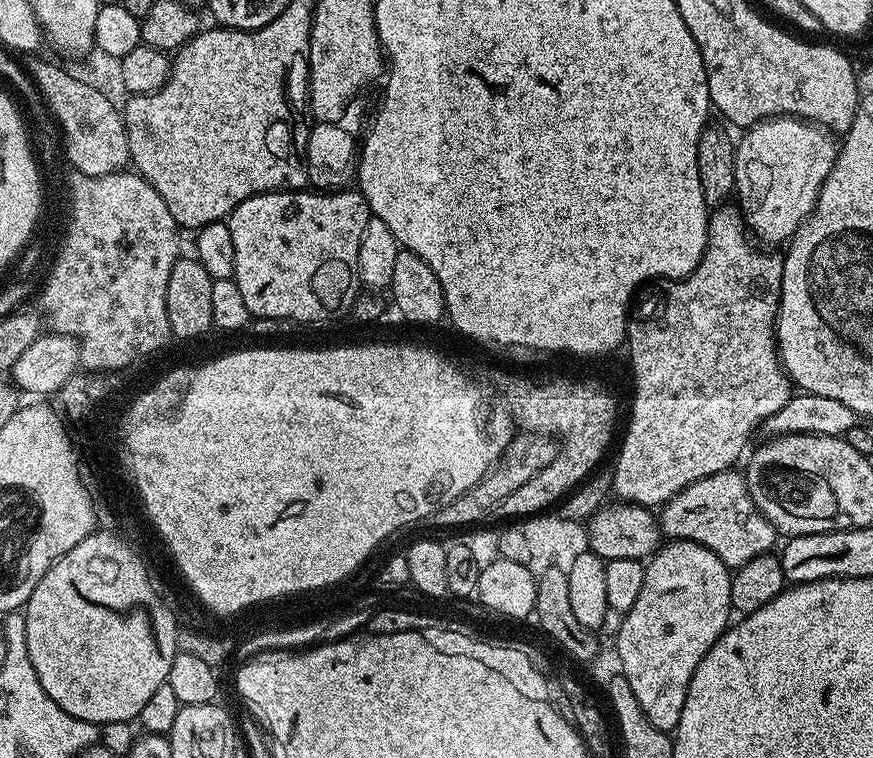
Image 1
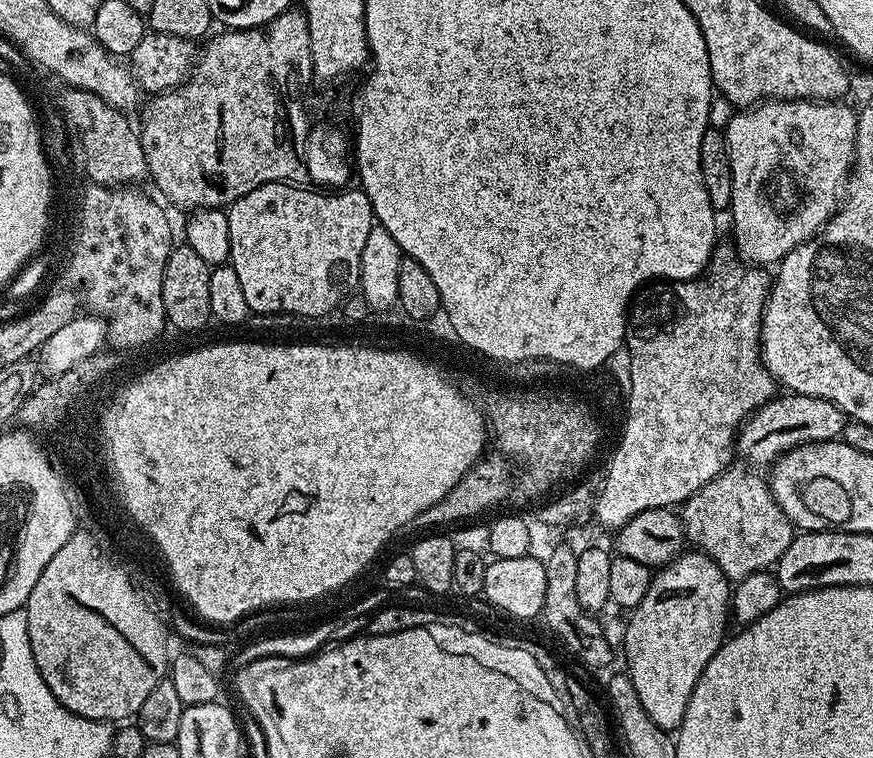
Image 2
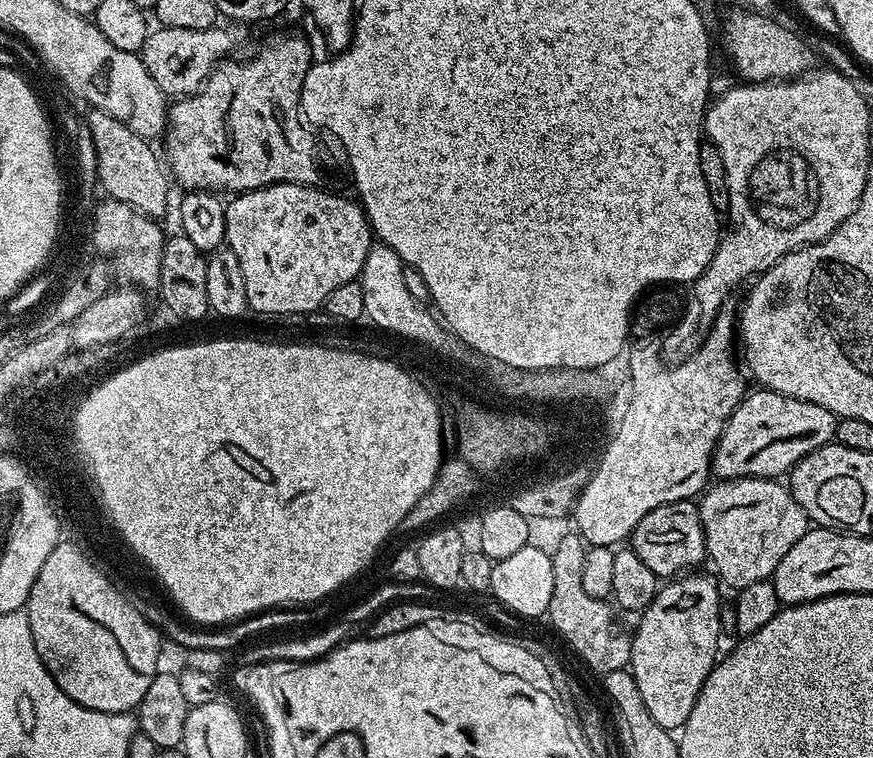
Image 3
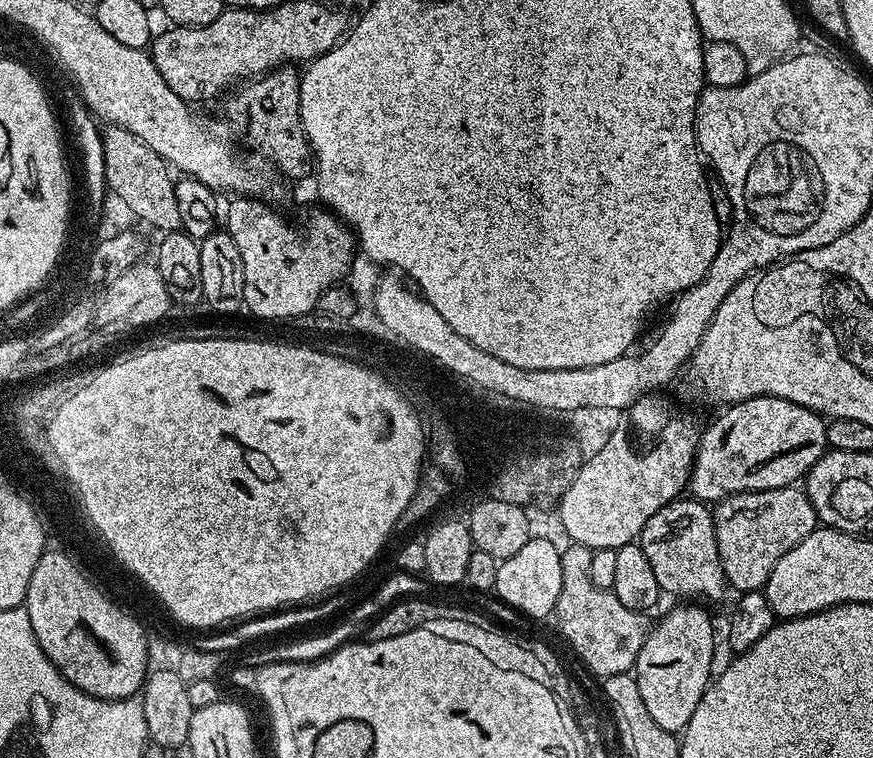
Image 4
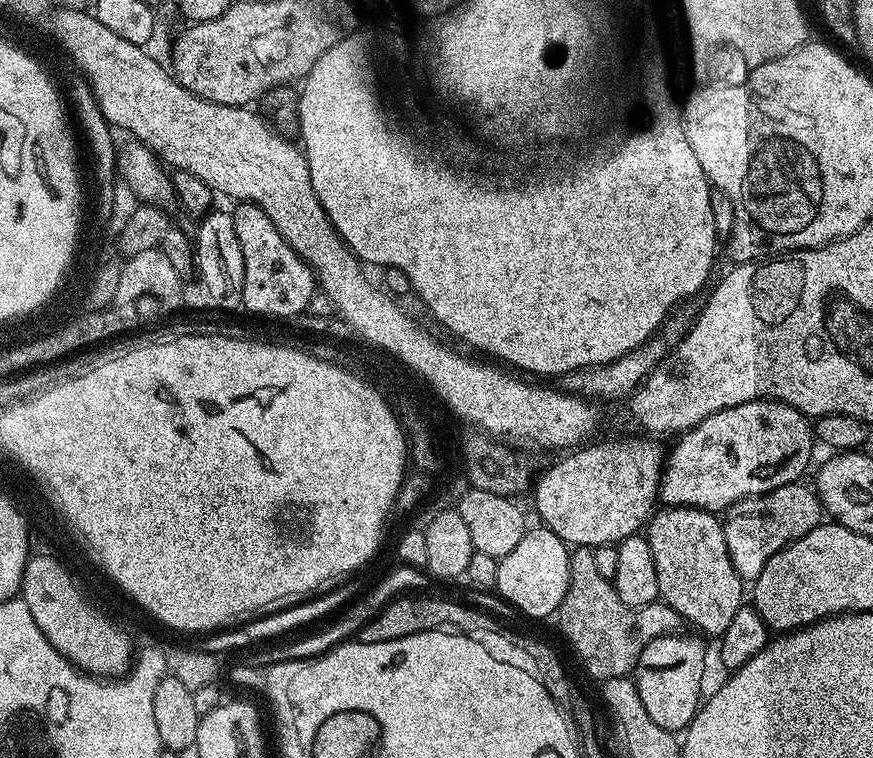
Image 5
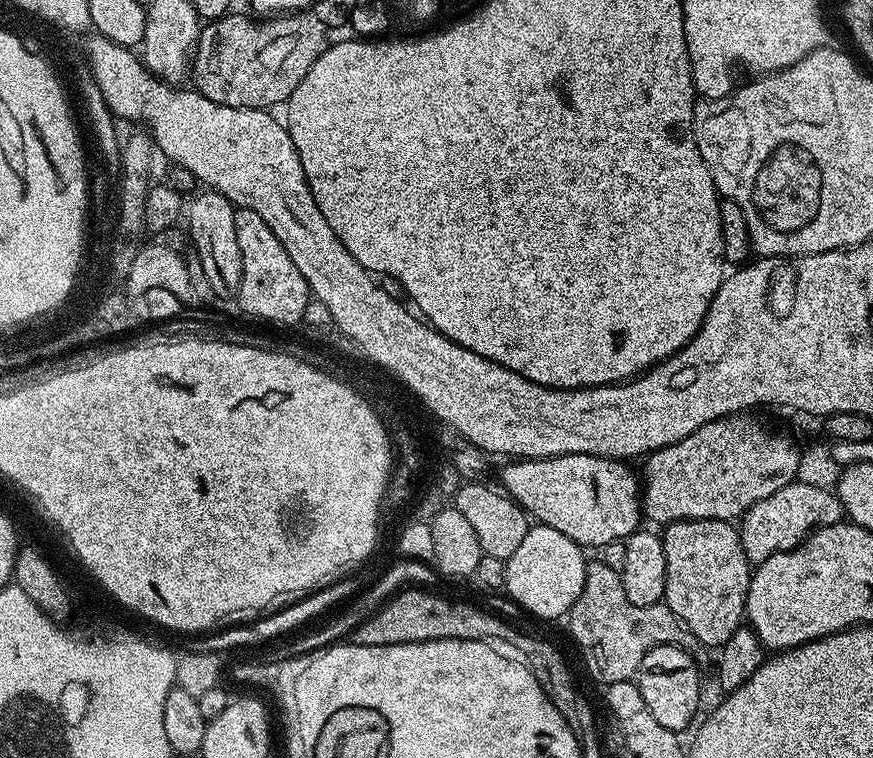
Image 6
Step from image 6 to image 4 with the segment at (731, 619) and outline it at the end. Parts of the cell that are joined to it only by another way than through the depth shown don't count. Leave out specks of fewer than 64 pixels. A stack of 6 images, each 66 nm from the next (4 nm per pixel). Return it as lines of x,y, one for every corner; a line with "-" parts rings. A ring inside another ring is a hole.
695,498
684,499
674,499
662,506
658,514
650,514
638,537
640,549
654,569
661,593
680,596
676,598
705,596
708,600
720,600
724,596
726,581
718,558
712,512
707,503

